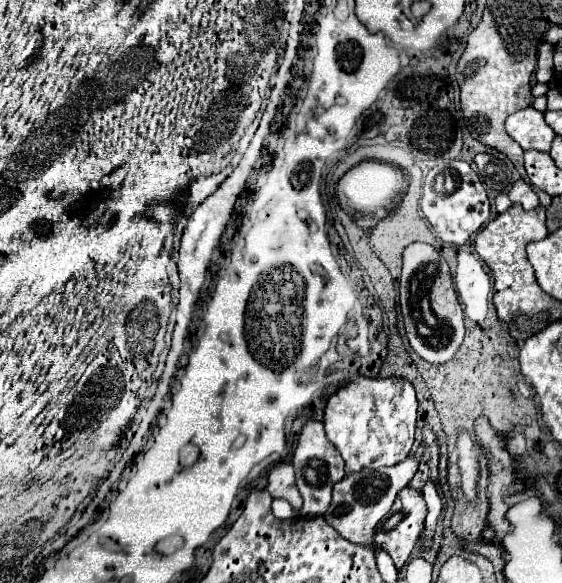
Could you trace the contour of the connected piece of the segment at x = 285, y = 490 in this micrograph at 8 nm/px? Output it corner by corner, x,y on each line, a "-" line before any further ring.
279,463
279,465
275,465
271,469
267,491
271,493
271,497
287,499
291,503
291,507
297,509
297,511
303,505
299,489
295,487
295,473
293,473
293,465
291,463

